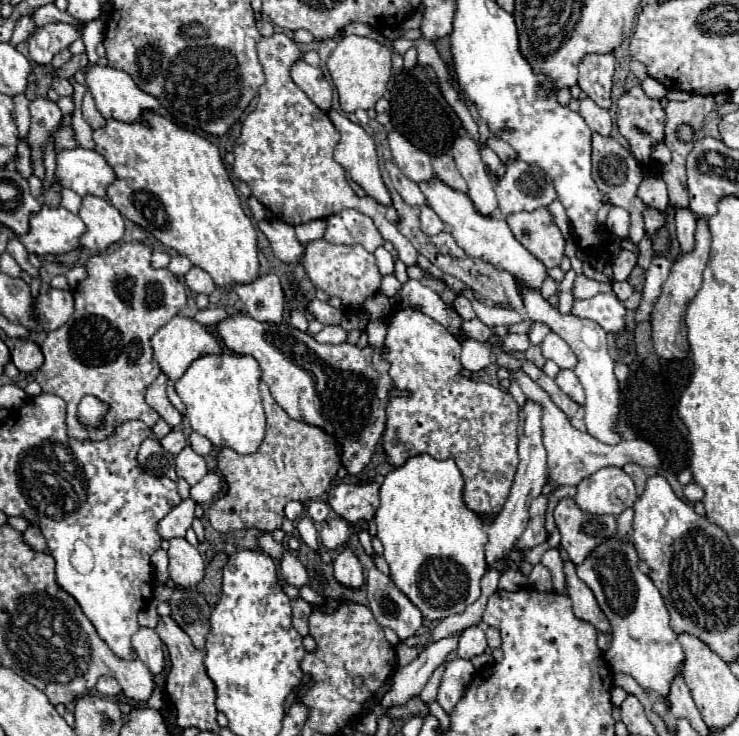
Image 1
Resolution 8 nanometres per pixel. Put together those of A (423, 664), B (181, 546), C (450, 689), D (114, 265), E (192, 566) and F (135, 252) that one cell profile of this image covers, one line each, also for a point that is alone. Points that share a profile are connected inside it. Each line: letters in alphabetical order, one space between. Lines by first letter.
A
B E
C
D F

